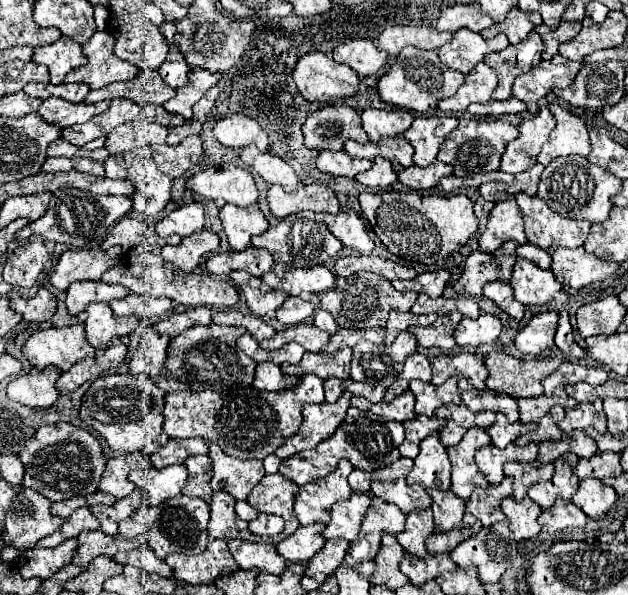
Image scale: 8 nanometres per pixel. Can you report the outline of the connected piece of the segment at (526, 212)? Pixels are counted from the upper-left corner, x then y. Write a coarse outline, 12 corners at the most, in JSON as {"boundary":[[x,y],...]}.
{"boundary":[[518,193],[526,237],[546,253],[580,247],[588,221]]}

